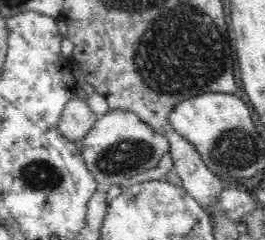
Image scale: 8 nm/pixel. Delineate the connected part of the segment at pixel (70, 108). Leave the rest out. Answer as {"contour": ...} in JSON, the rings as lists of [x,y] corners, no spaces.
{"contour":[[[77,98],[70,100],[64,108],[59,130],[64,138],[75,143],[84,140],[92,129],[98,116],[92,112],[88,104]]]}

